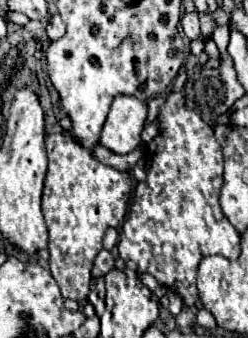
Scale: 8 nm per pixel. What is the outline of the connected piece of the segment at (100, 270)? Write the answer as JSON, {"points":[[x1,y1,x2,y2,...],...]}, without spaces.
{"points":[[100,250,100,254,98,254,96,260,94,260,92,276,94,276,94,278,100,278,100,276,104,276,108,270,112,270,112,268,114,268,114,258,112,258,112,254,110,254,108,250]]}

